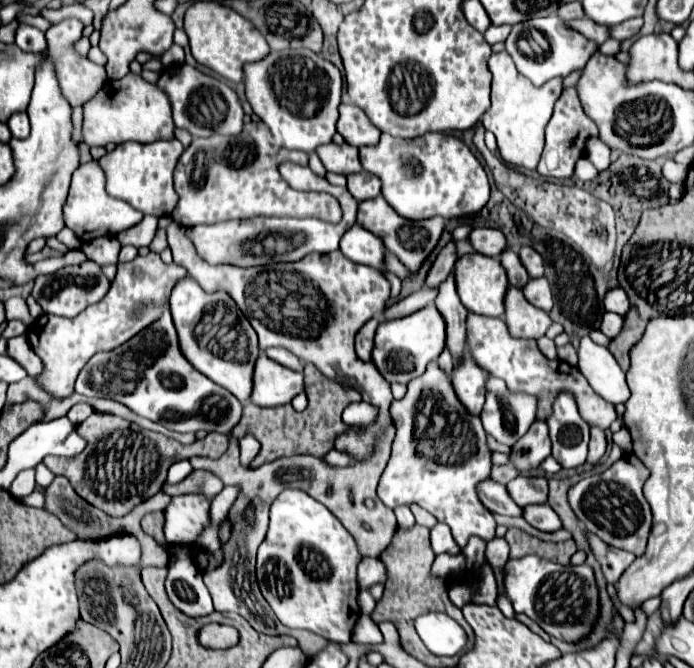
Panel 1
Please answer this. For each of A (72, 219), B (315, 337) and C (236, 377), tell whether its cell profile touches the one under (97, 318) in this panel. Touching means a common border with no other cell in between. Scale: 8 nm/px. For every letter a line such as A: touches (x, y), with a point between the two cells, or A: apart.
A: apart
B: touches (182, 265)
C: touches (172, 289)

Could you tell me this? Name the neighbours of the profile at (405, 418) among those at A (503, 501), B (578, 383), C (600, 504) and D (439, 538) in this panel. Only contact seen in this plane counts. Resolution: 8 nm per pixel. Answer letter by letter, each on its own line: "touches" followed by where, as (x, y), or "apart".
A: touches (478, 495)
B: apart
C: apart
D: touches (451, 532)

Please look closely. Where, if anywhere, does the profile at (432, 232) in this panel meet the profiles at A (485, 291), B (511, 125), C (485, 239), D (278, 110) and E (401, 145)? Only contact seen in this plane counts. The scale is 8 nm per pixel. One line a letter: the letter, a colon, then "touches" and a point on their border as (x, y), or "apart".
A: apart
B: apart
C: apart
D: apart
E: touches (406, 217)

